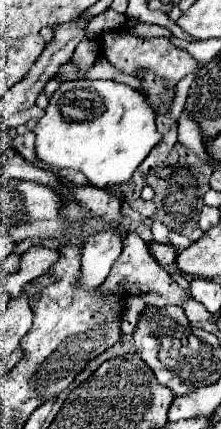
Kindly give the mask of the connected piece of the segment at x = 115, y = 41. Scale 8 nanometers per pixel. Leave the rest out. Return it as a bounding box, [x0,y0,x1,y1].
[102,29,196,85]

